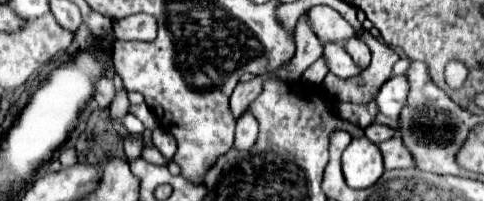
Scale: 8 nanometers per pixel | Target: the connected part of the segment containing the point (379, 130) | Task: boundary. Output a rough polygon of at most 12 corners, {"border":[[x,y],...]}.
{"border":[[369,124],[365,136],[379,144],[393,138],[395,130],[383,124]]}

